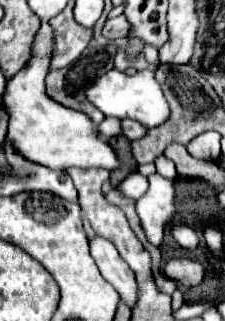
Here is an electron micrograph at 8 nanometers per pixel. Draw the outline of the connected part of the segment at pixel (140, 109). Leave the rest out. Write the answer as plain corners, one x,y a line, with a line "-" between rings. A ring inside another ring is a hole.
109,70
101,78
97,78
97,88
89,88
85,94
87,94
87,100
93,106
97,106
105,116
131,118
131,120
137,120
139,124
147,126
147,128
159,126
169,118
167,100
163,96
157,80
153,78
151,70
141,70
133,76
119,72
119,70

